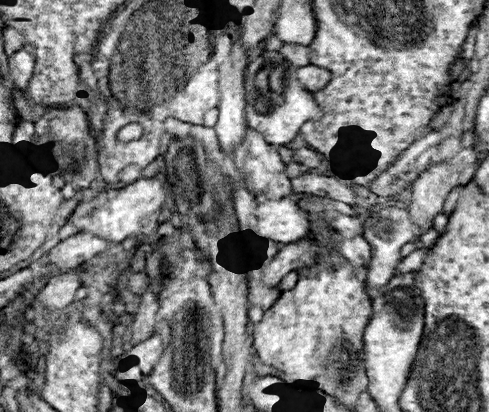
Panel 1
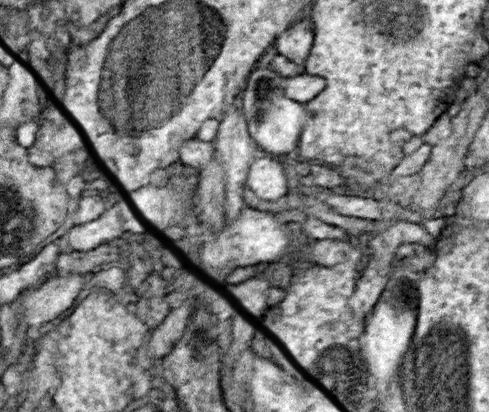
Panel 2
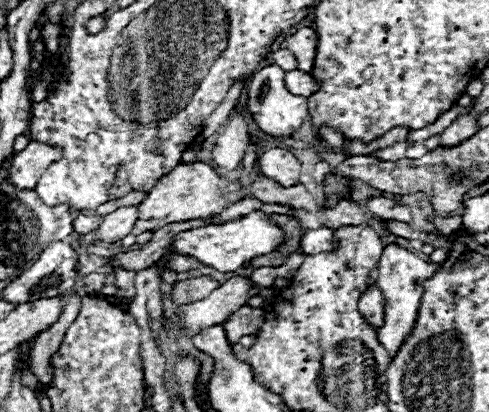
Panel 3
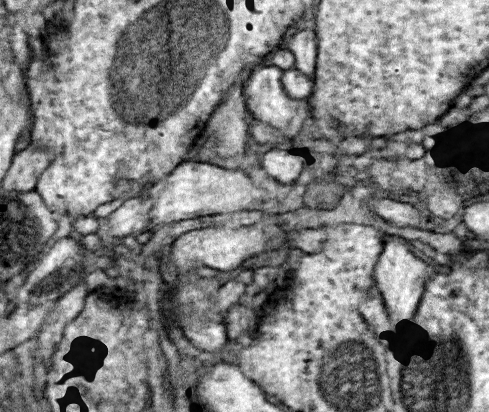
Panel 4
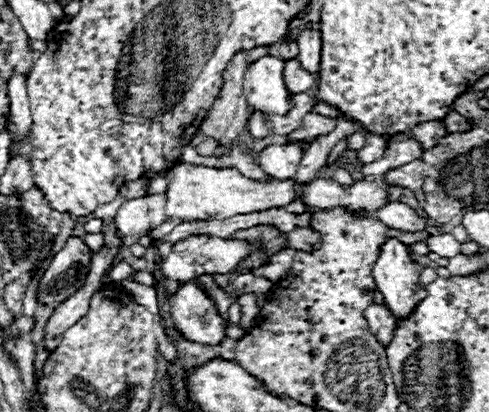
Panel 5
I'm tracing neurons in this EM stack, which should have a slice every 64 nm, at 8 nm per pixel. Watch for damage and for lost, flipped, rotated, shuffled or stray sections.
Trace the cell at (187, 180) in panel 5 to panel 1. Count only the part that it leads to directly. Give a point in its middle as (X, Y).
(113, 216)

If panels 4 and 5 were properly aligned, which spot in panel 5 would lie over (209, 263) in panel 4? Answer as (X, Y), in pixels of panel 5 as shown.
(207, 268)

